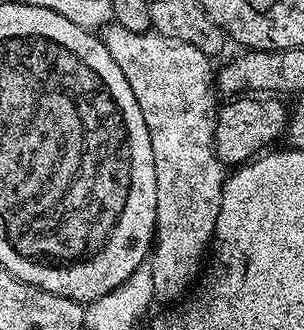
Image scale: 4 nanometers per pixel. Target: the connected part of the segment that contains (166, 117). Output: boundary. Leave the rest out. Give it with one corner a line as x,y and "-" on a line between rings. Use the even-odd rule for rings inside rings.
113,23
102,31
102,40
114,63
122,67
122,75
126,75
126,83
130,83
130,91
134,91
134,99
142,111
142,119
146,119
156,180
156,236
150,253
154,298
157,302
176,303
193,288
192,280
201,276
200,260
203,259
204,252
206,257
213,244
224,194
226,167
218,159
215,147
218,90
214,84
214,65
196,47
166,39
151,31
135,33

